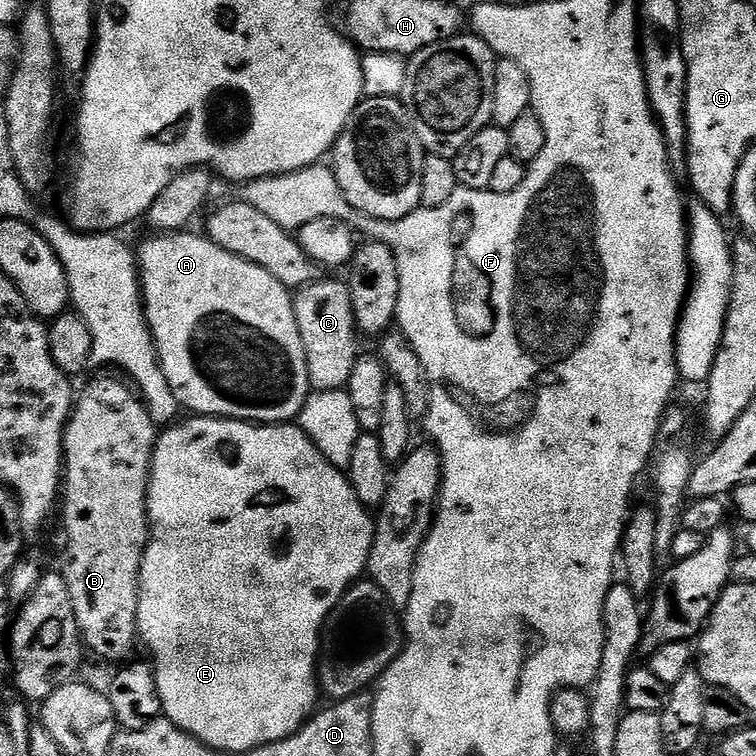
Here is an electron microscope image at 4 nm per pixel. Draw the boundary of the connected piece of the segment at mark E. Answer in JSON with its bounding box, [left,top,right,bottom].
[136,415,376,754]

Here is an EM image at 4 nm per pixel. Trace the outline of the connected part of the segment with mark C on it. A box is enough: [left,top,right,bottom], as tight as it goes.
[292,280,358,392]

